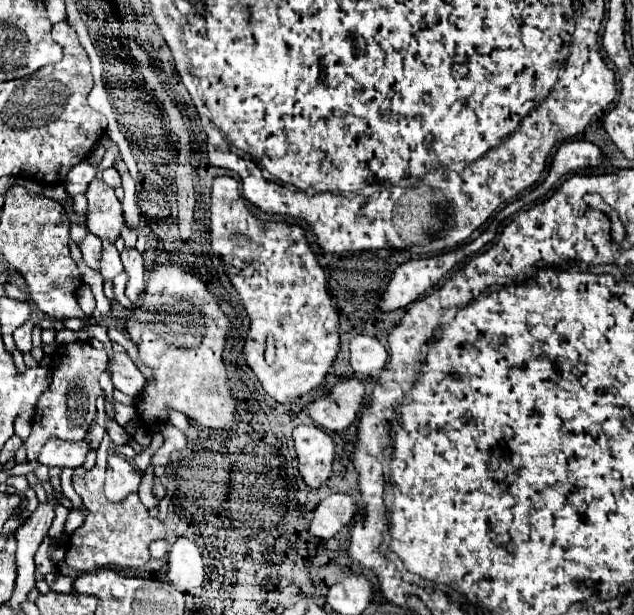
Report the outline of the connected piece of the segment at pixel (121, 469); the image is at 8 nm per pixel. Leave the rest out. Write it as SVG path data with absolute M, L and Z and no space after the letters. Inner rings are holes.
M120 455L108 457L104 491L110 501L118 503L118 501L126 499L128 493L138 491L140 479L142 479L142 473L138 473L124 457L120 457Z

